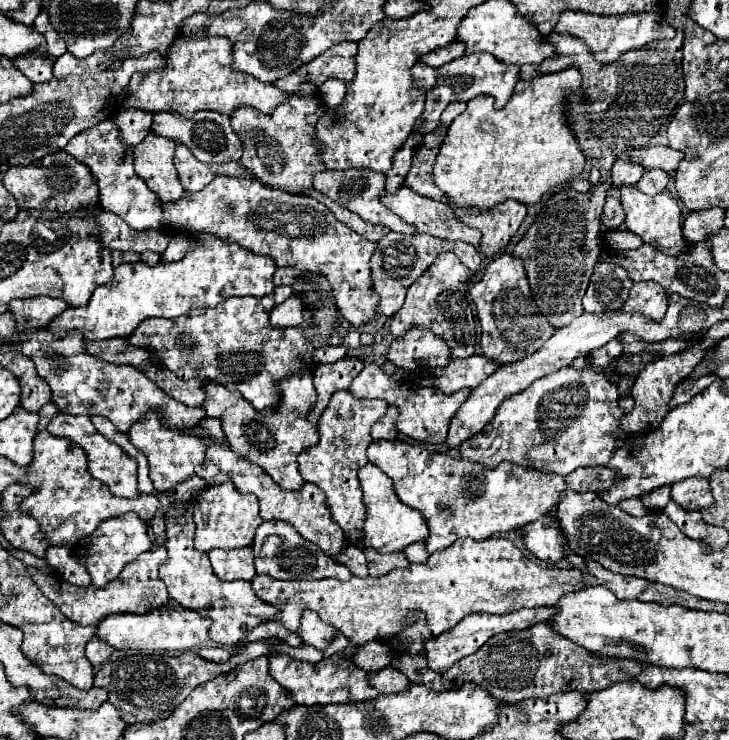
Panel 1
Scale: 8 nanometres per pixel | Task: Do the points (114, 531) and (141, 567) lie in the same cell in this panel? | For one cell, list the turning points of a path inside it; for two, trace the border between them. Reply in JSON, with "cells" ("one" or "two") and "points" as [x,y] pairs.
{"cells":"two","points":[[91,584],[97,589],[107,586],[107,583],[114,581],[128,564],[131,564],[143,553],[150,551],[154,548],[154,545]]}

